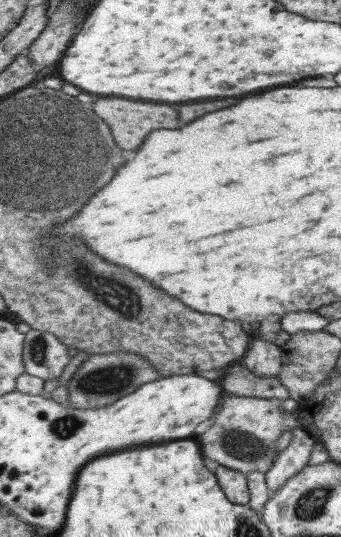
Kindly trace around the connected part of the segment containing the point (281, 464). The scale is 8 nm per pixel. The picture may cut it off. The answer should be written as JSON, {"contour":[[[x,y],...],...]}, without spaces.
{"contour":[[[296,428],[291,434],[293,437],[289,445],[280,452],[267,472],[267,483],[271,492],[280,489],[288,479],[298,475],[310,462],[317,437],[303,428]]]}

